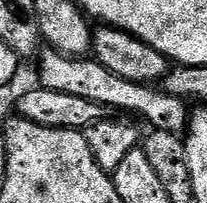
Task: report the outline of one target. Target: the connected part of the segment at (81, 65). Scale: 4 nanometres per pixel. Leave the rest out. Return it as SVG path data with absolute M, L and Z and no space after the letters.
M46 48L44 52L40 54L42 57L41 65L39 64L41 88L67 95L79 95L79 99L87 99L102 107L110 105L113 109L126 109L129 113L138 113L153 129L184 134L191 109L182 98L167 95L160 88L150 87L145 83L123 79L107 71L107 67L100 65L96 59L65 57L50 48Z

